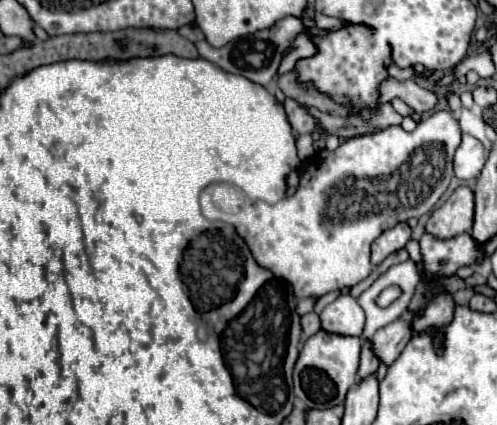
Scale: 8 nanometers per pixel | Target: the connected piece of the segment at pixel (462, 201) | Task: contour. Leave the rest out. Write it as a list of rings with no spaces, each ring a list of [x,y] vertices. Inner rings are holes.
[[[458,187],[448,201],[438,207],[426,223],[426,231],[448,239],[460,233],[470,233],[474,223],[474,193],[470,187]]]

